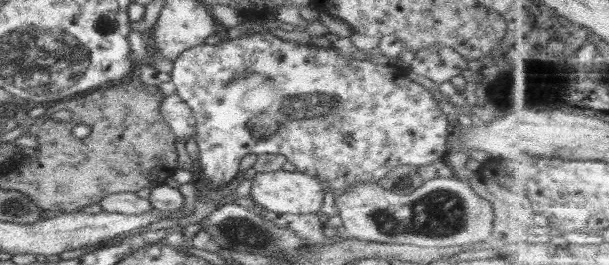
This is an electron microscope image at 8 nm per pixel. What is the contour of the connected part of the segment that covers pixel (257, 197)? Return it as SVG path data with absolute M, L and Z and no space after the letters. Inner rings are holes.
M283 169L261 173L253 177L250 198L256 205L277 214L321 214L325 191L316 177L302 174L298 171L290 172Z

